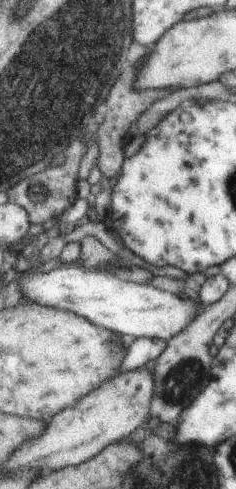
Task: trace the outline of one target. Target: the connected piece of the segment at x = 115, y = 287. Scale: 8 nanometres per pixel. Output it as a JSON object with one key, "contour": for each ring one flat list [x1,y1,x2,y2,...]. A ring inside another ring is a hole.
{"contour":[[64,266,54,268,47,273,28,270,16,274,17,286,24,301,34,304,48,304,52,308,72,310,86,320,92,320,96,326,120,332,130,338,162,339,167,341,176,336,182,328,192,324,192,320,201,311,191,298,179,298,176,294,159,290,147,284,126,282,108,272,94,272,84,267]]}

